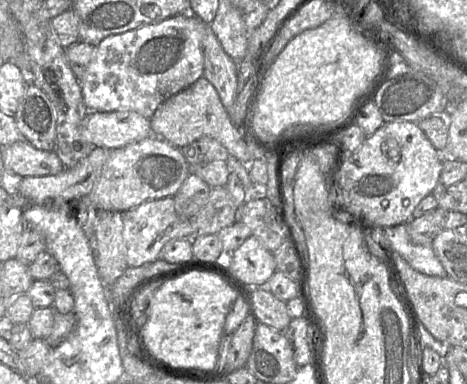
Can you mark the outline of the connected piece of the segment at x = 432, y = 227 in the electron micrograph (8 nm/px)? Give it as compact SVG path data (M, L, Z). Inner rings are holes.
M438 206L418 218L411 218L406 224L412 243L431 245L433 239L444 229L448 212Z

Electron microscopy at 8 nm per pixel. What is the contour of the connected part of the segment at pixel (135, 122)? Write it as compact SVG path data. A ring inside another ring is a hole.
M89 111L82 121L82 135L95 147L120 148L153 135L150 119L134 111Z

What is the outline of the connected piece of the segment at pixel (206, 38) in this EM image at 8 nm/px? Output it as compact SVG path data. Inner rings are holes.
M202 23L203 77L215 88L224 108L235 102L237 90L237 65L223 49L211 26Z

